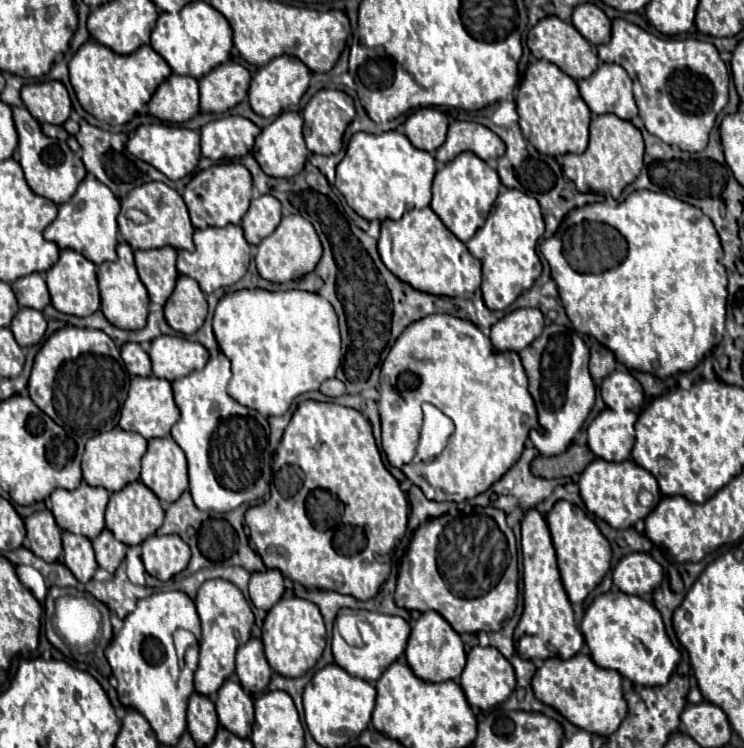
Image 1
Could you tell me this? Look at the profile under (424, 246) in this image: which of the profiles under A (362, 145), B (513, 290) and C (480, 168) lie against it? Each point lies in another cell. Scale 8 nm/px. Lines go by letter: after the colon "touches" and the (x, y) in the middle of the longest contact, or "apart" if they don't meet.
A: touches (389, 231)
B: touches (478, 260)
C: touches (445, 225)

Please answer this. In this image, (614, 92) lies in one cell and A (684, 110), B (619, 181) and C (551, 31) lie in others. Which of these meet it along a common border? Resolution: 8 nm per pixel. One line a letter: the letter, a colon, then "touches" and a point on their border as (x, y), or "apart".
A: touches (631, 81)
B: touches (611, 113)
C: touches (591, 74)

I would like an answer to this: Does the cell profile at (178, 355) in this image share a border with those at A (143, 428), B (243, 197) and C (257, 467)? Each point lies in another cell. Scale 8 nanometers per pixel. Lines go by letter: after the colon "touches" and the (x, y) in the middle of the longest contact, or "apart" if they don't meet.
A: touches (162, 378)
B: apart
C: touches (191, 372)

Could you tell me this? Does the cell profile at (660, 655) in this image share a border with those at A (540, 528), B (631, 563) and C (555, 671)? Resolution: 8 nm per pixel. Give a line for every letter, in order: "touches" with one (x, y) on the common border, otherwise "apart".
A: touches (583, 635)
B: touches (631, 593)
C: touches (606, 667)

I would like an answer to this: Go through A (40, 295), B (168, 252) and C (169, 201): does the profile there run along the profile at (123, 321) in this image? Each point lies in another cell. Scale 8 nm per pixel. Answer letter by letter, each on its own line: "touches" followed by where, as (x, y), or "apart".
A: apart
B: touches (141, 279)
C: touches (128, 243)

